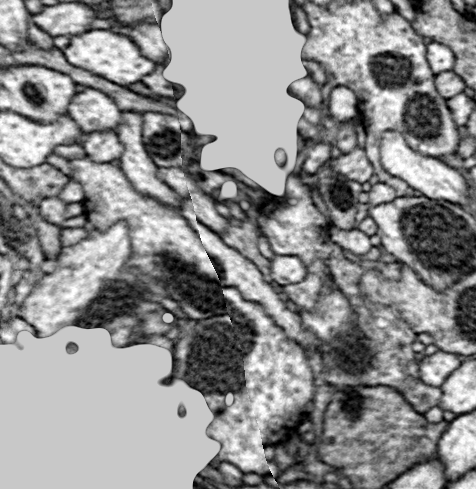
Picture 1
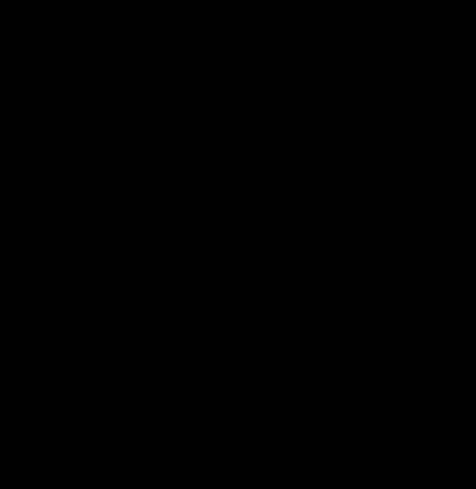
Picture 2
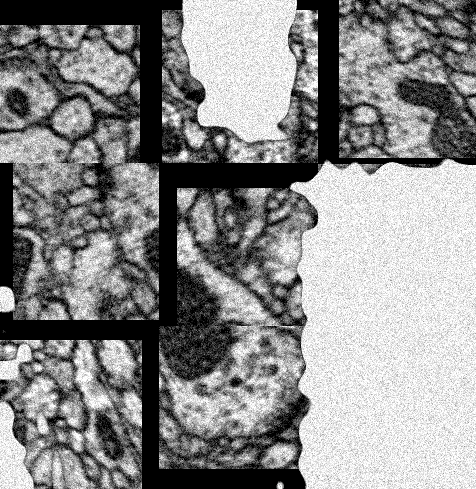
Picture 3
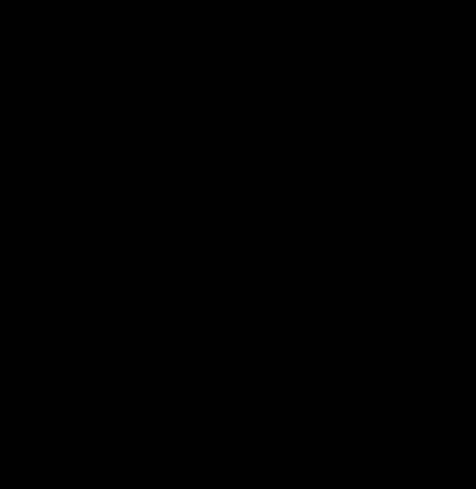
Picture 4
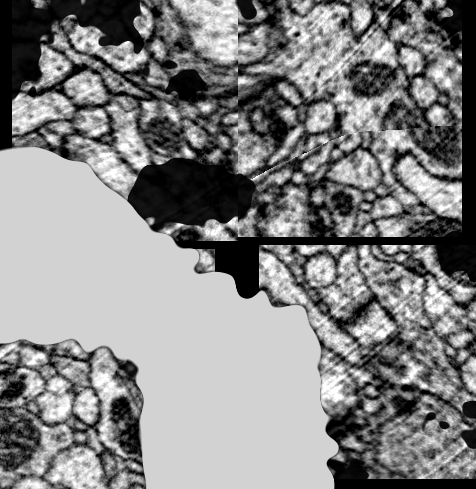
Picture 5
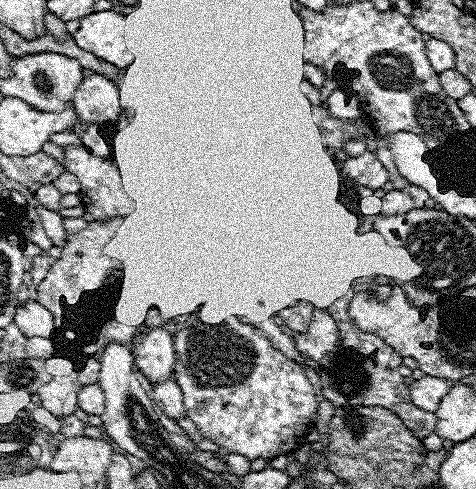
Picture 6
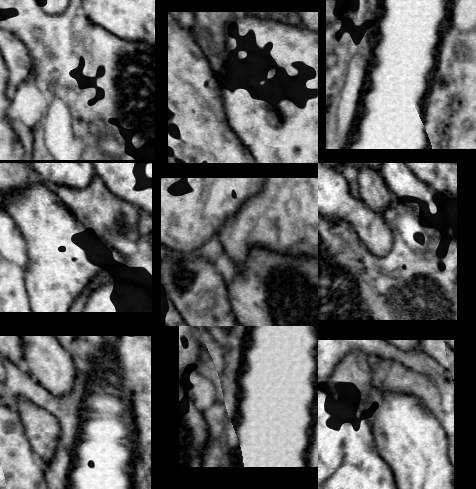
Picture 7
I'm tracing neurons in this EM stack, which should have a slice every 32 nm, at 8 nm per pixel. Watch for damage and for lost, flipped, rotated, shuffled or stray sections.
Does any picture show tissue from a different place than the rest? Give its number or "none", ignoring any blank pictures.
7

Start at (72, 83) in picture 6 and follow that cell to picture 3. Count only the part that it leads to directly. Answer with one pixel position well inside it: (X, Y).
(10, 93)

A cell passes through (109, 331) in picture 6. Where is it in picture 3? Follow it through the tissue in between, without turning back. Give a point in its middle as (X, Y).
(95, 273)

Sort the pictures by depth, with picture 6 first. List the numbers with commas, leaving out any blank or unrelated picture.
6, 1, 5, 3

